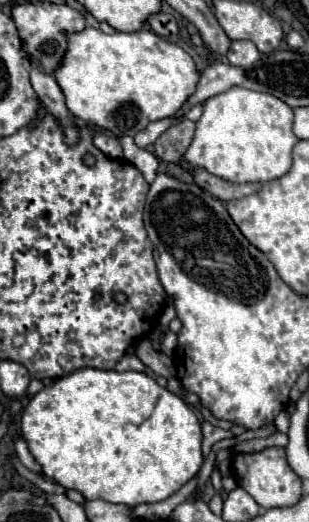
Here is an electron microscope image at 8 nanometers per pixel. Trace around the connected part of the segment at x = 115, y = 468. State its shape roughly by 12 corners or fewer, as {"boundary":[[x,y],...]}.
{"boundary":[[81,368],[21,436],[87,500],[151,504],[203,464],[193,408]]}

